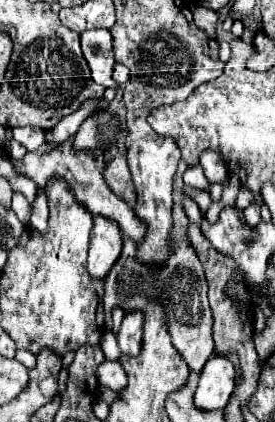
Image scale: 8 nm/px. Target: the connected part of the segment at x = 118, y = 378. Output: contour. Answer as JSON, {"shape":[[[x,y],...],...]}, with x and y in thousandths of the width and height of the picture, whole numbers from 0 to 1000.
{"shape":[[[382,855],[360,865],[353,874],[353,893],[360,893],[360,908],[411,922],[411,927],[440,927],[455,922],[455,908],[462,908],[462,889],[455,889],[455,874],[440,870],[433,855]]]}

